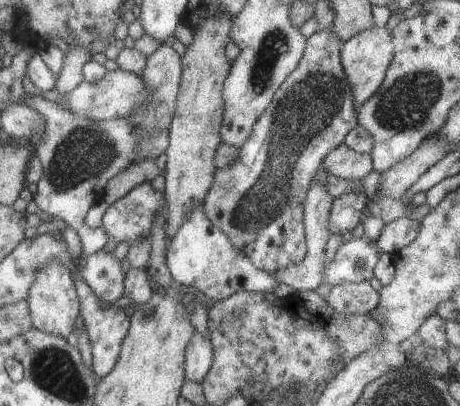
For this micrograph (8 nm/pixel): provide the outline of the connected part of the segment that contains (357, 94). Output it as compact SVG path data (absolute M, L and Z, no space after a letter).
M373 25L371 28L366 28L353 35L347 42L342 43L340 63L352 92L355 109L367 101L369 97L372 97L383 82L385 71L392 59L393 45L391 39L391 33L387 27Z

